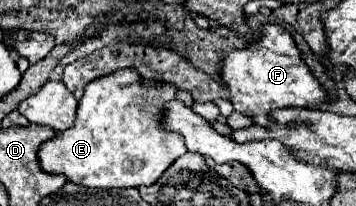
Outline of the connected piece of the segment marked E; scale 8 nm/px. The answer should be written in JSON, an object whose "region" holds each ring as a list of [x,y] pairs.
{"region":[[[122,69],[108,77],[92,81],[84,97],[78,101],[76,121],[70,129],[56,133],[38,149],[38,163],[44,173],[66,175],[68,181],[84,187],[118,189],[118,187],[142,187],[154,185],[164,169],[168,169],[180,155],[186,153],[184,137],[180,133],[168,133],[160,127],[160,111],[166,101],[176,95],[176,85],[162,83],[160,87],[144,87],[138,83],[138,73],[134,69]]]}

